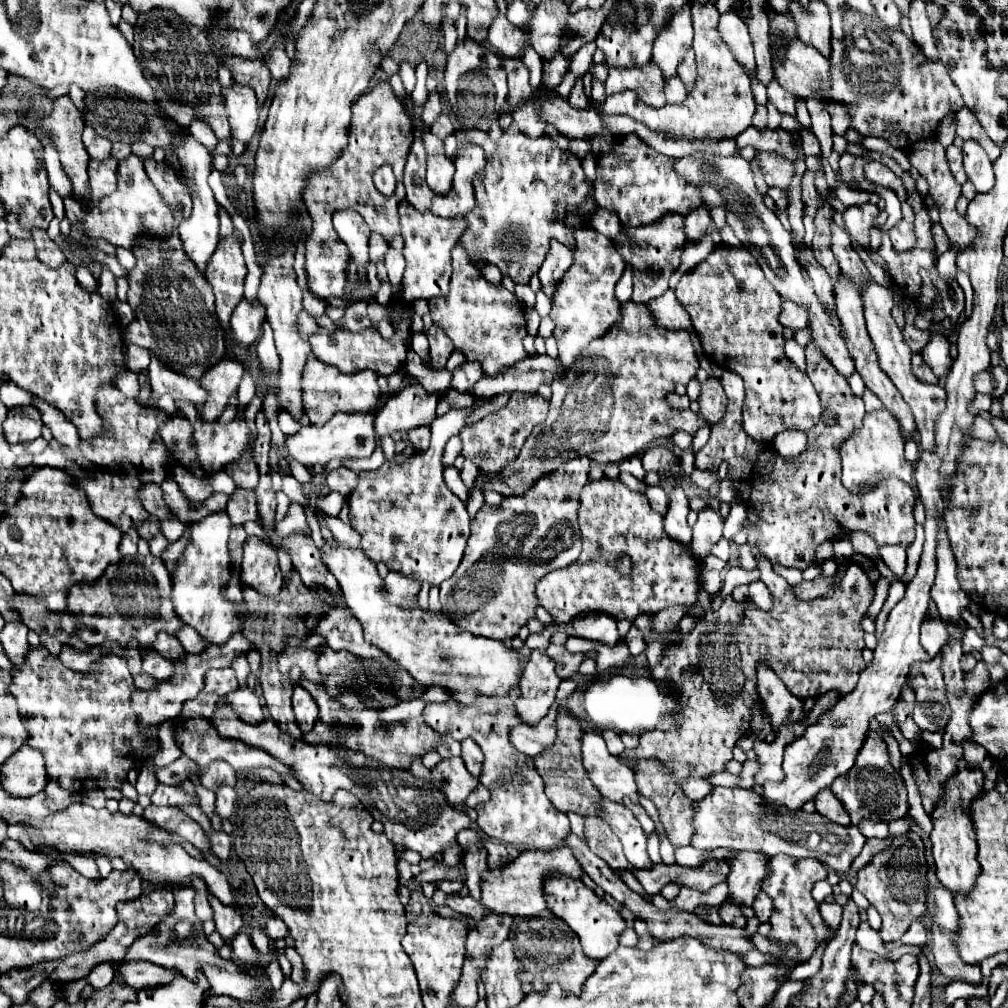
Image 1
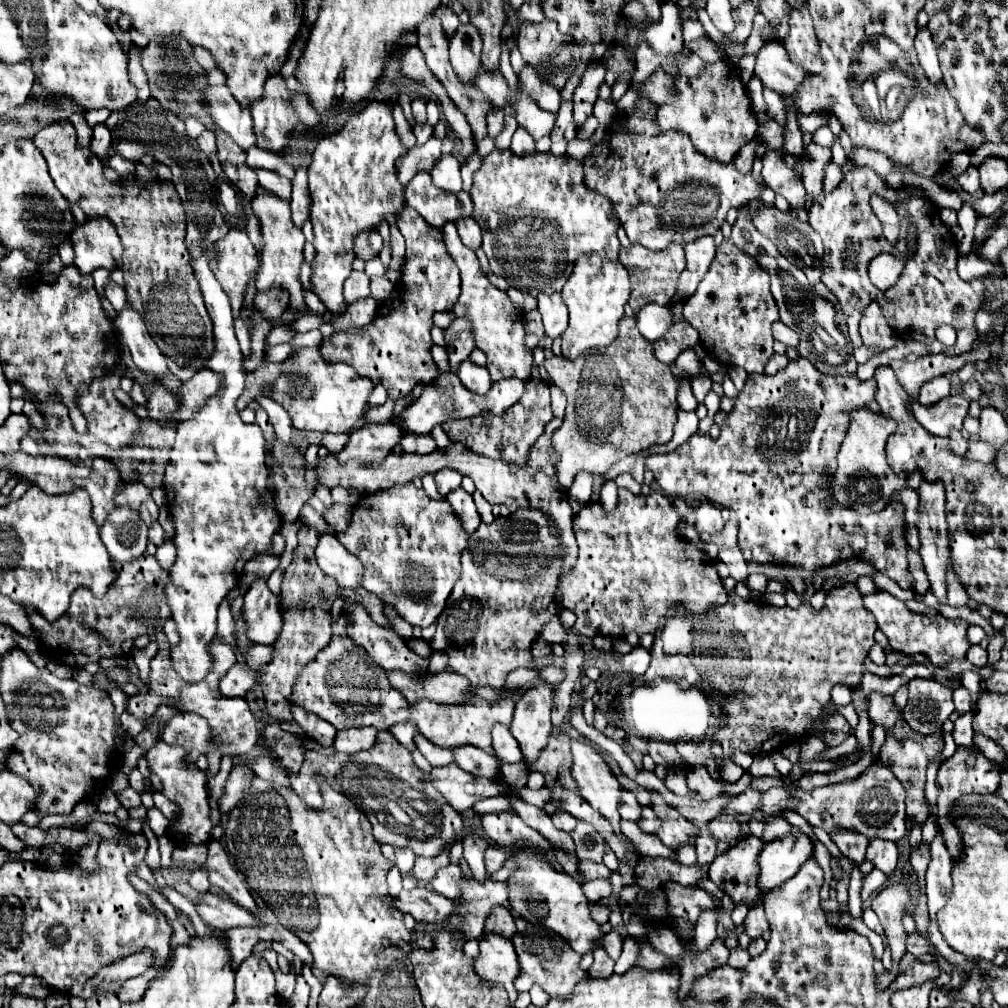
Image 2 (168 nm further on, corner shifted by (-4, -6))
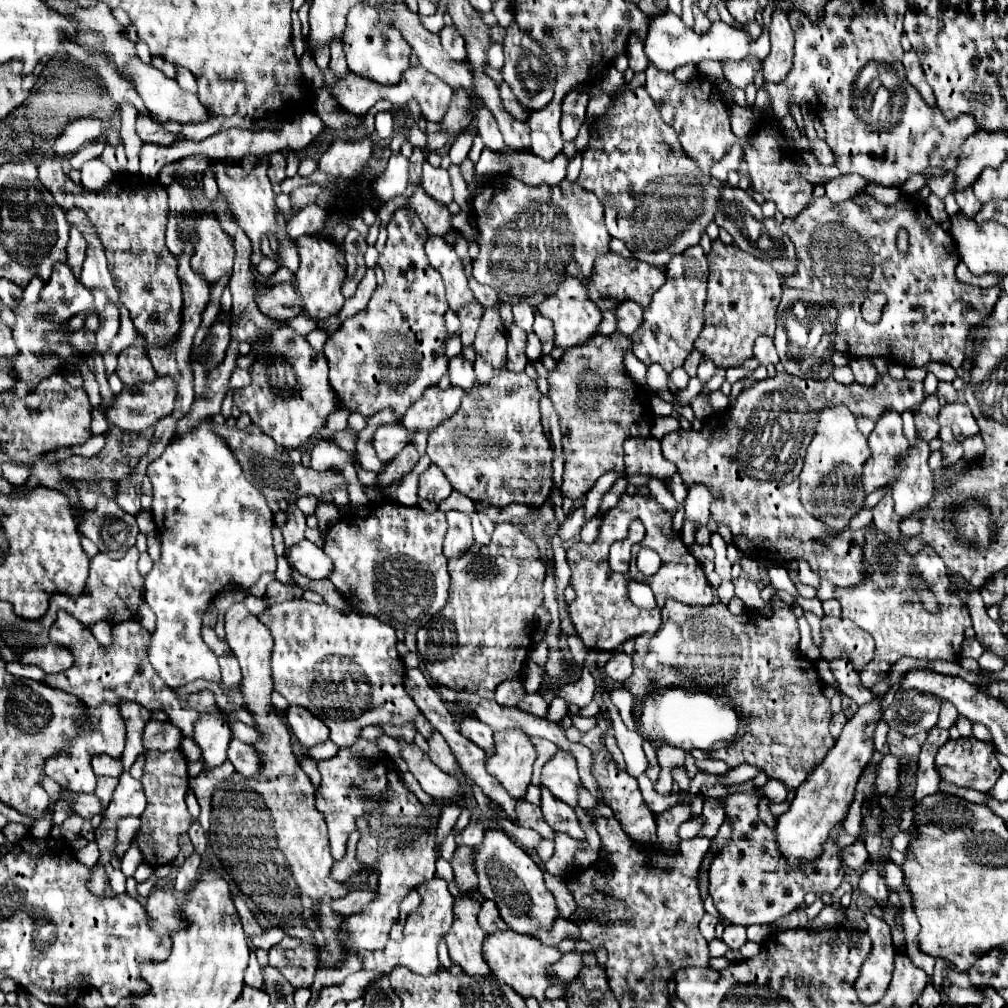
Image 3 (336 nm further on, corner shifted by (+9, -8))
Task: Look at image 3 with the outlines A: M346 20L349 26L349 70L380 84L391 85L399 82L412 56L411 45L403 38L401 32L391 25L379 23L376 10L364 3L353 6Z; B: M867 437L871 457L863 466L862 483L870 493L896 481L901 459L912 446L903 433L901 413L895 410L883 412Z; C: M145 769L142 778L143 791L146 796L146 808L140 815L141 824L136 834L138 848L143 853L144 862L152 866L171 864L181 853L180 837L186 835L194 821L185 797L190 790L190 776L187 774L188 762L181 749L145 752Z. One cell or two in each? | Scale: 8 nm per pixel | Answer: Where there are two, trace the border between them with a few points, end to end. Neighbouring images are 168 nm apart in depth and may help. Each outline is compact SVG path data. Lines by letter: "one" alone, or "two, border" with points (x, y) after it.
A: one
B: one
C: one

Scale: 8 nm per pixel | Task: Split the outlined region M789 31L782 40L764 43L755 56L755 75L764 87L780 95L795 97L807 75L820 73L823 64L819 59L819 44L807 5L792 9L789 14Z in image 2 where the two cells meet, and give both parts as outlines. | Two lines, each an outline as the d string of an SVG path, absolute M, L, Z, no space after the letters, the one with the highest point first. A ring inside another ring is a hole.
M807 5L792 9L789 14L789 31L782 40L791 61L800 65L807 75L820 73L823 64L819 59L819 44Z
M780 41L764 43L755 56L755 75L764 87L780 95L795 97L807 73L791 61Z

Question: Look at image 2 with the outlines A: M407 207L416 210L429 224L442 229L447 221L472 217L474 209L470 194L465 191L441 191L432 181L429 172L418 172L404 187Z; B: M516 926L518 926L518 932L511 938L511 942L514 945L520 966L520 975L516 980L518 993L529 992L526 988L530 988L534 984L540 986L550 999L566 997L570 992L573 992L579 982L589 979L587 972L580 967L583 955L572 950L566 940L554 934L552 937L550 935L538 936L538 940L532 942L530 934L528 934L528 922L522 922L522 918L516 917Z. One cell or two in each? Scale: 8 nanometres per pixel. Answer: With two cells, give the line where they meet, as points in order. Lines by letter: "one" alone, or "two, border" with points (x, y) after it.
A: one
B: one

